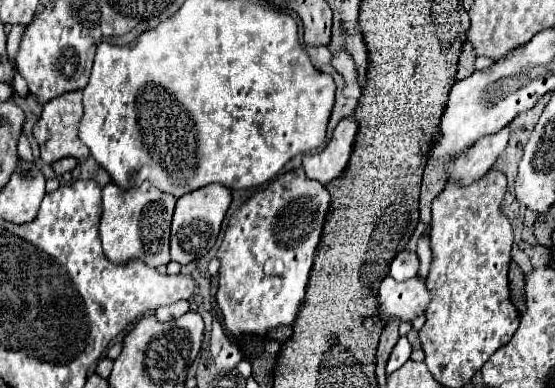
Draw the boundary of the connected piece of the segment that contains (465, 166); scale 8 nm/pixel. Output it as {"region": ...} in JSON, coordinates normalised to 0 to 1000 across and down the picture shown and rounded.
{"region":[[[915,322],[908,338],[854,369],[854,379],[847,379],[836,399],[829,399],[811,420],[811,461],[829,466],[832,477],[843,477],[865,461],[879,436],[886,436],[894,410],[915,379],[919,343],[923,343],[923,327]]]}

